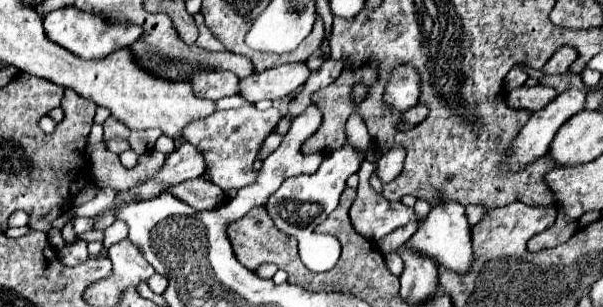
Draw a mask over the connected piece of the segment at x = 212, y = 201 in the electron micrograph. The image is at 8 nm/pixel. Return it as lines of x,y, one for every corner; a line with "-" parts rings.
203,177
169,187
169,193
173,193
175,197
179,197
181,201
185,201
187,205
191,205
193,209
199,209
199,211
217,209
225,203
223,191
217,185
205,181

